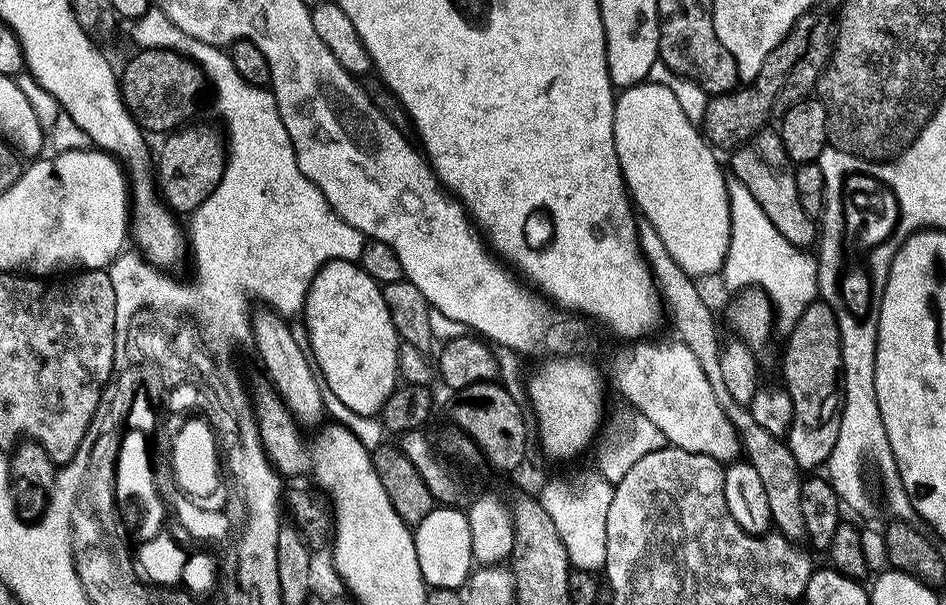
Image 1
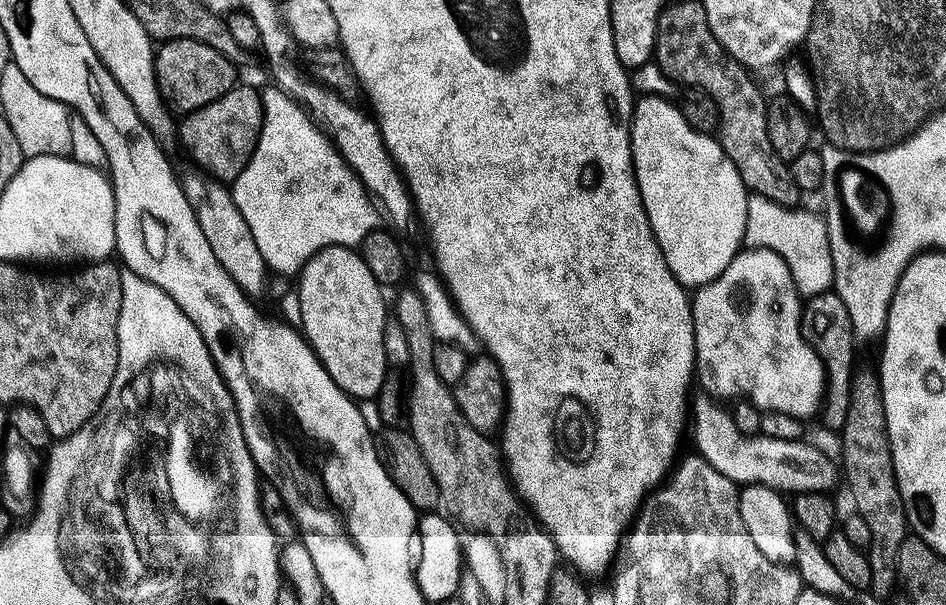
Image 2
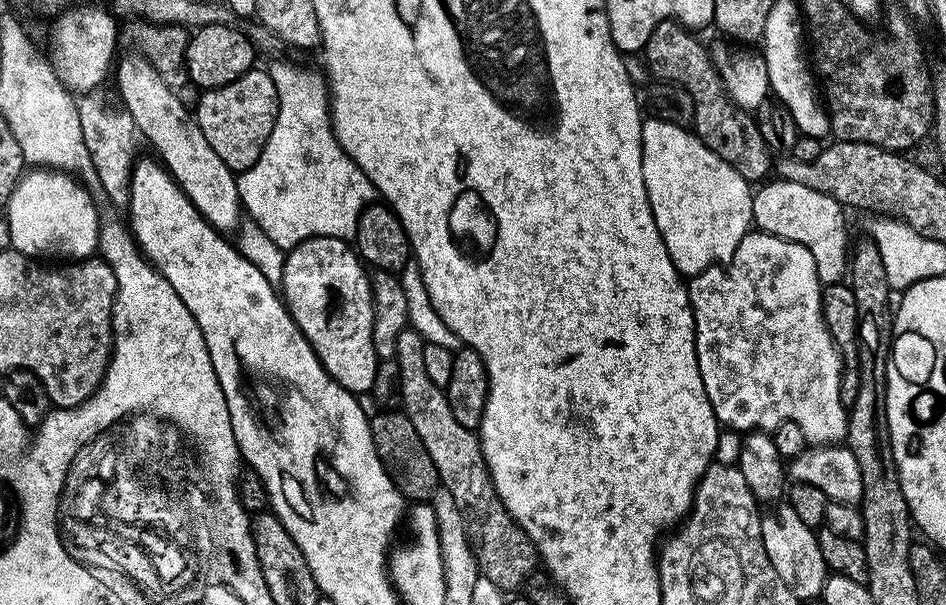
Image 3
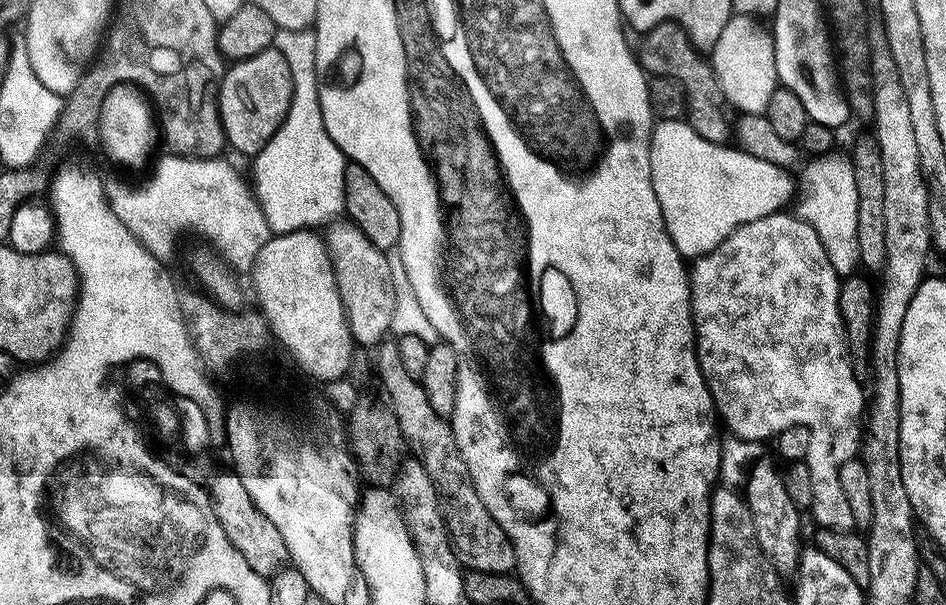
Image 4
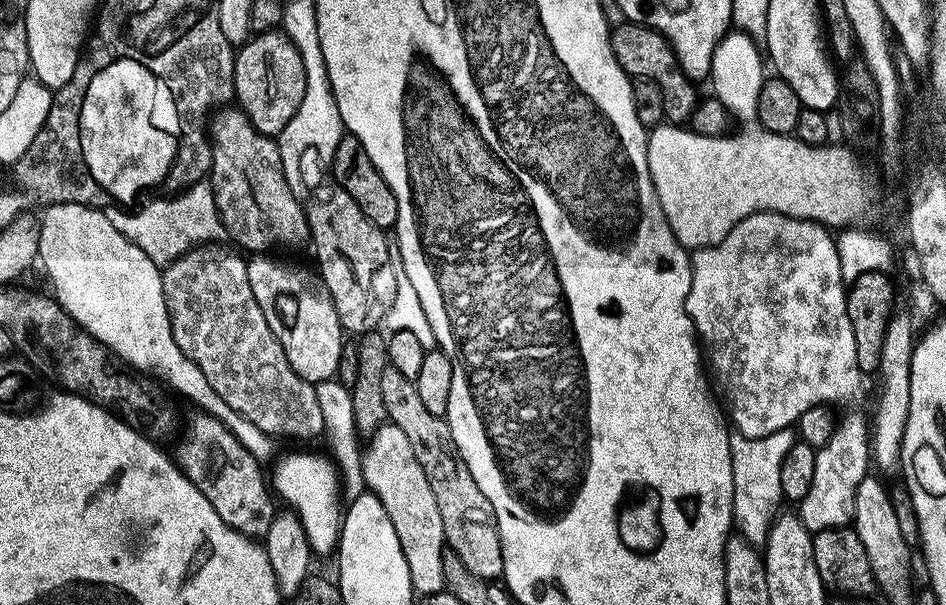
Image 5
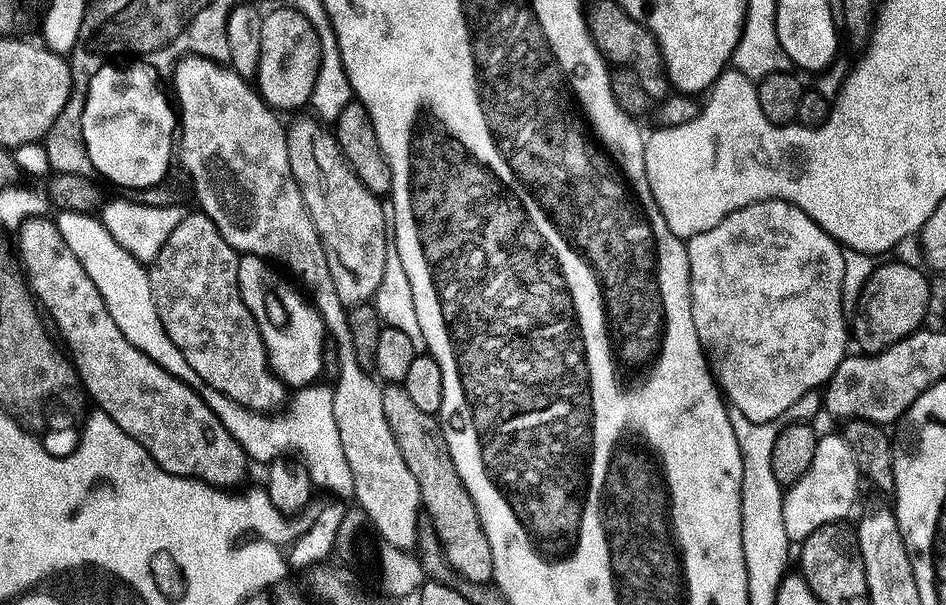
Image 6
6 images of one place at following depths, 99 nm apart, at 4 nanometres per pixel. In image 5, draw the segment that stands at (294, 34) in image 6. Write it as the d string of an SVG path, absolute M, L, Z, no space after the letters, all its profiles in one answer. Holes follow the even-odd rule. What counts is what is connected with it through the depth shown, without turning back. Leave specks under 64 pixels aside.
M283 31L261 32L253 35L252 39L236 52L236 97L239 107L247 114L248 119L264 136L279 137L286 126L302 110L302 102L306 102L308 75L306 66L302 66L302 54L294 46L290 37Z

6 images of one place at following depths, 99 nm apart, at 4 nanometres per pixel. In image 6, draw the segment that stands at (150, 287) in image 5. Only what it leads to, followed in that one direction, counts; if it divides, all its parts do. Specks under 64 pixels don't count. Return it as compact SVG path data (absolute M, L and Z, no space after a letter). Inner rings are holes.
M65 212L59 217L58 223L62 238L66 238L66 246L70 246L70 250L74 250L74 258L78 258L78 262L82 262L86 274L90 274L90 282L94 282L94 286L98 286L98 294L102 294L102 298L110 310L110 318L114 318L114 322L118 322L118 330L122 330L126 340L132 342L135 347L142 346L144 336L142 336L142 332L134 332L134 328L138 328L138 326L134 326L132 322L146 322L146 326L144 326L146 328L146 350L150 354L156 355L155 362L176 364L178 346L174 346L174 342L170 342L170 338L162 326L162 318L158 318L158 306L154 302L154 294L150 290L149 269L131 256L126 249L123 249L111 237L110 230L106 228L102 220L95 215Z

